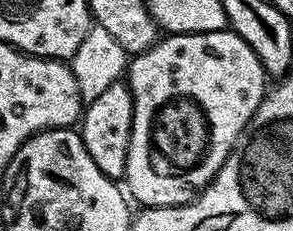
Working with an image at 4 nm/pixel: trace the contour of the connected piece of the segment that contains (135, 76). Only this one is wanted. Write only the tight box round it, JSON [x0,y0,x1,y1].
[124,30,268,208]

